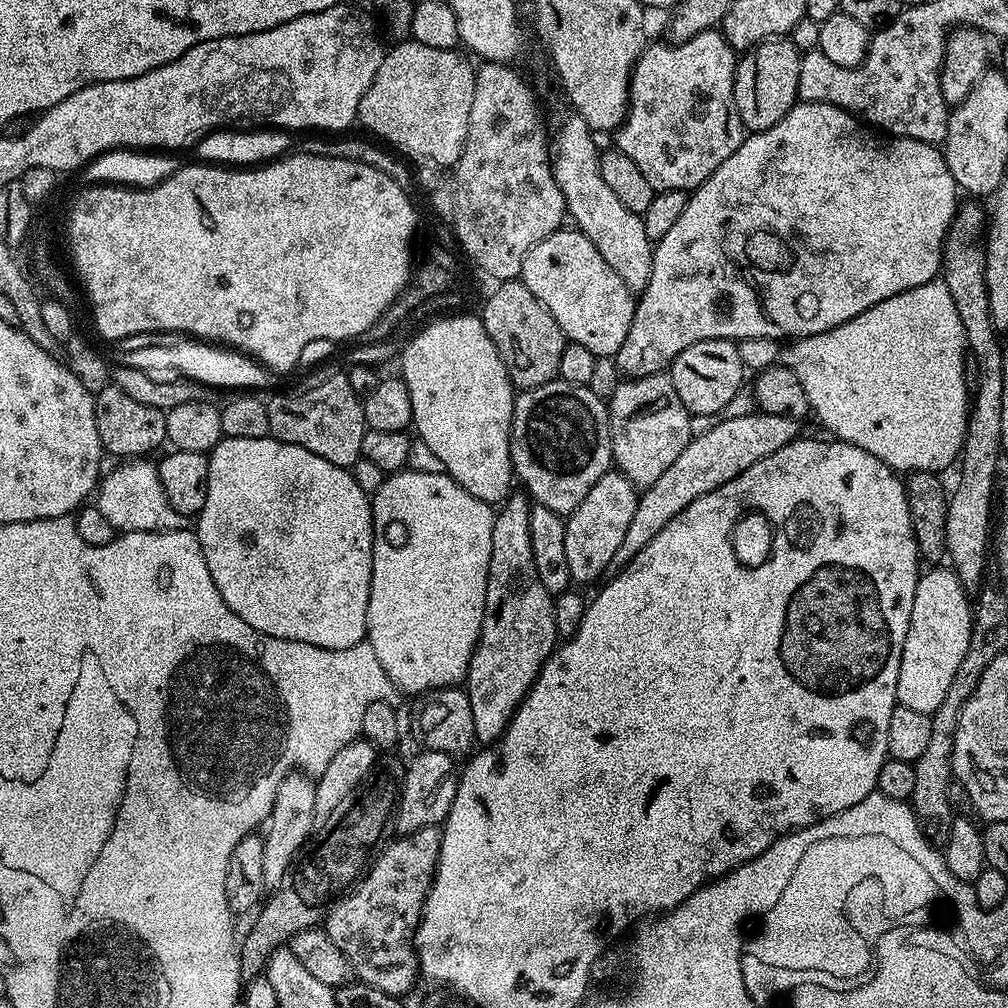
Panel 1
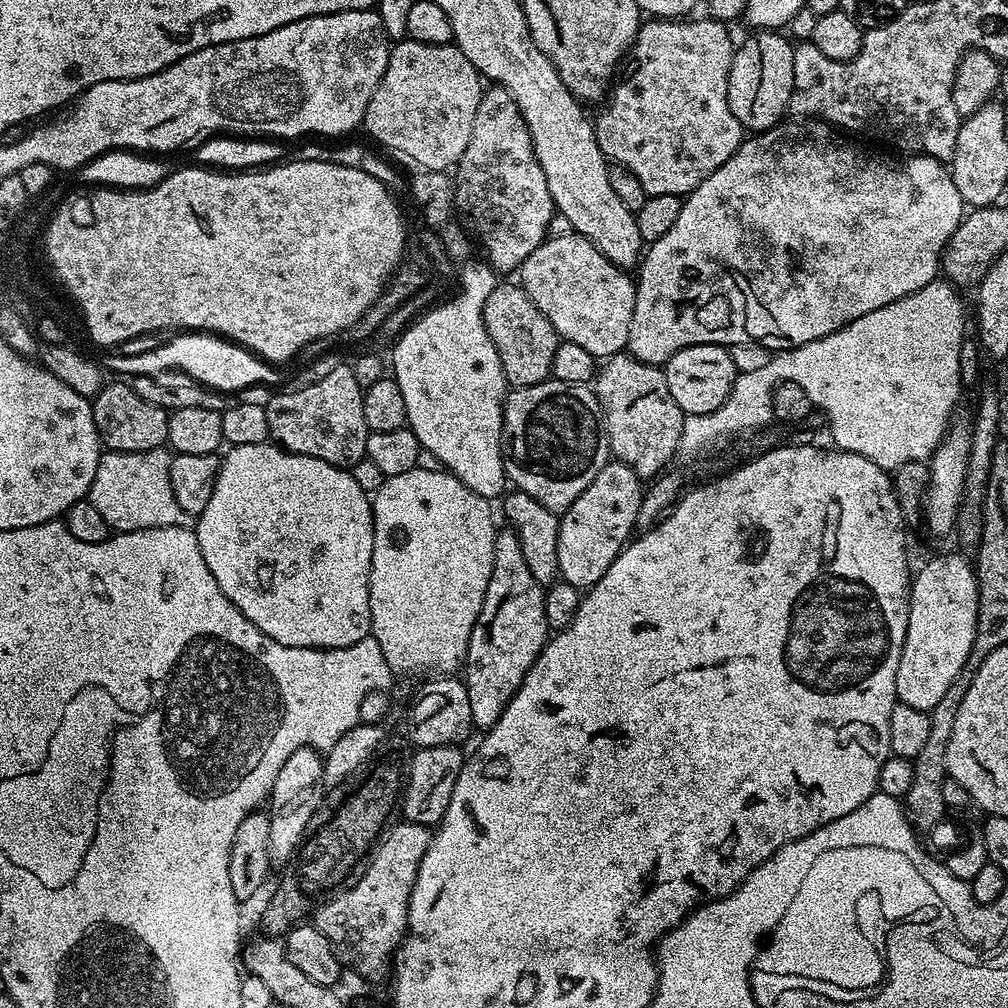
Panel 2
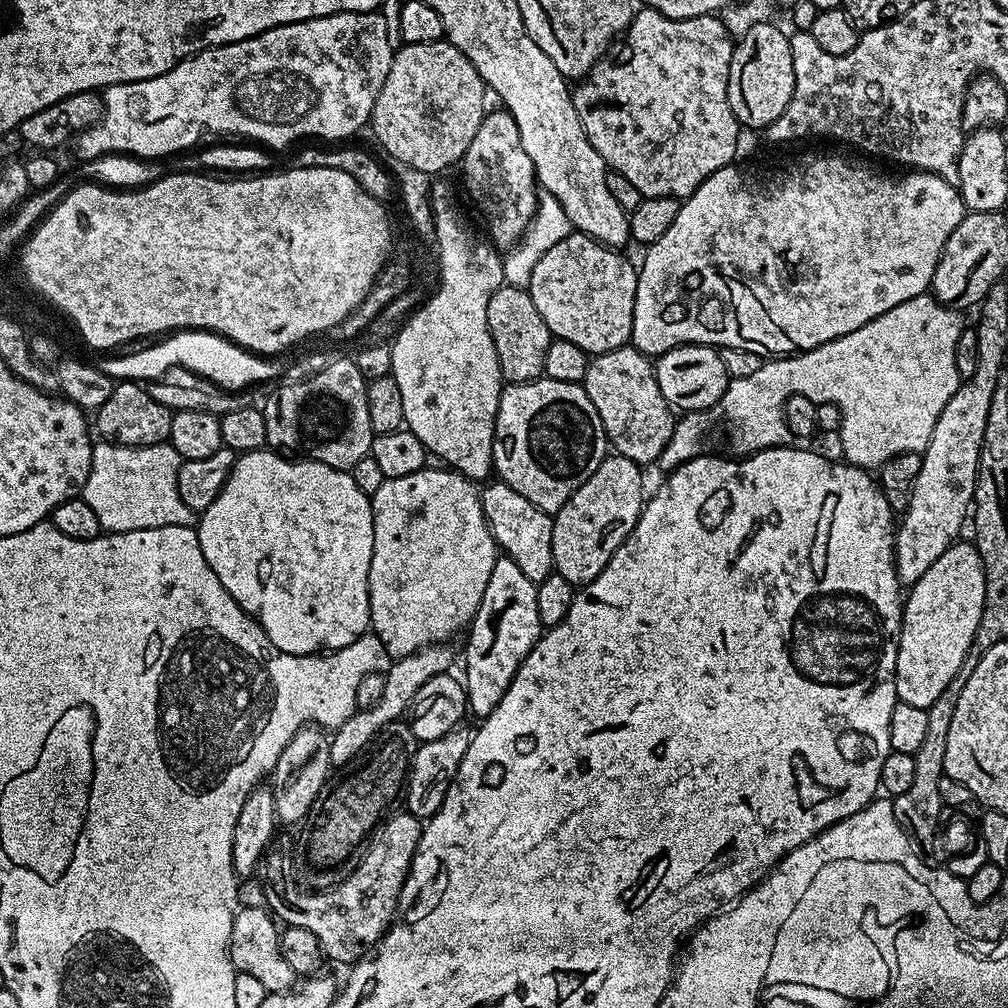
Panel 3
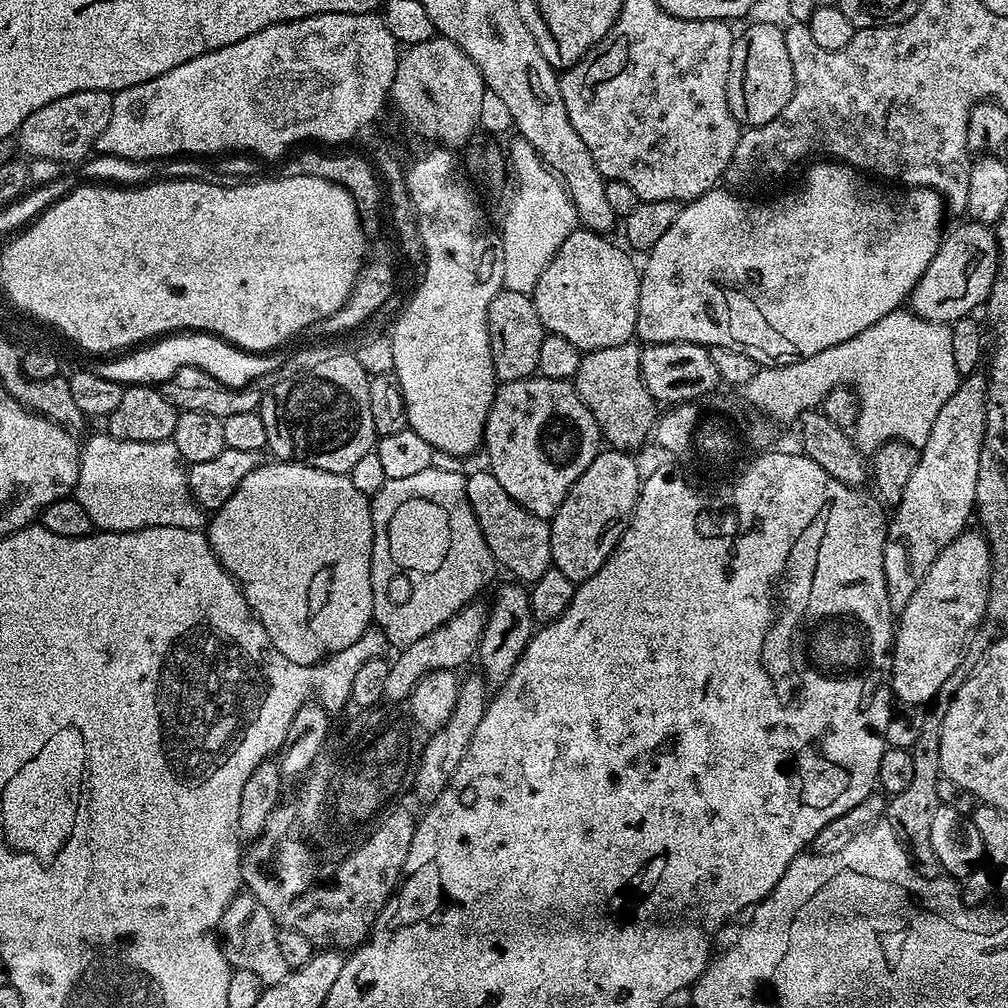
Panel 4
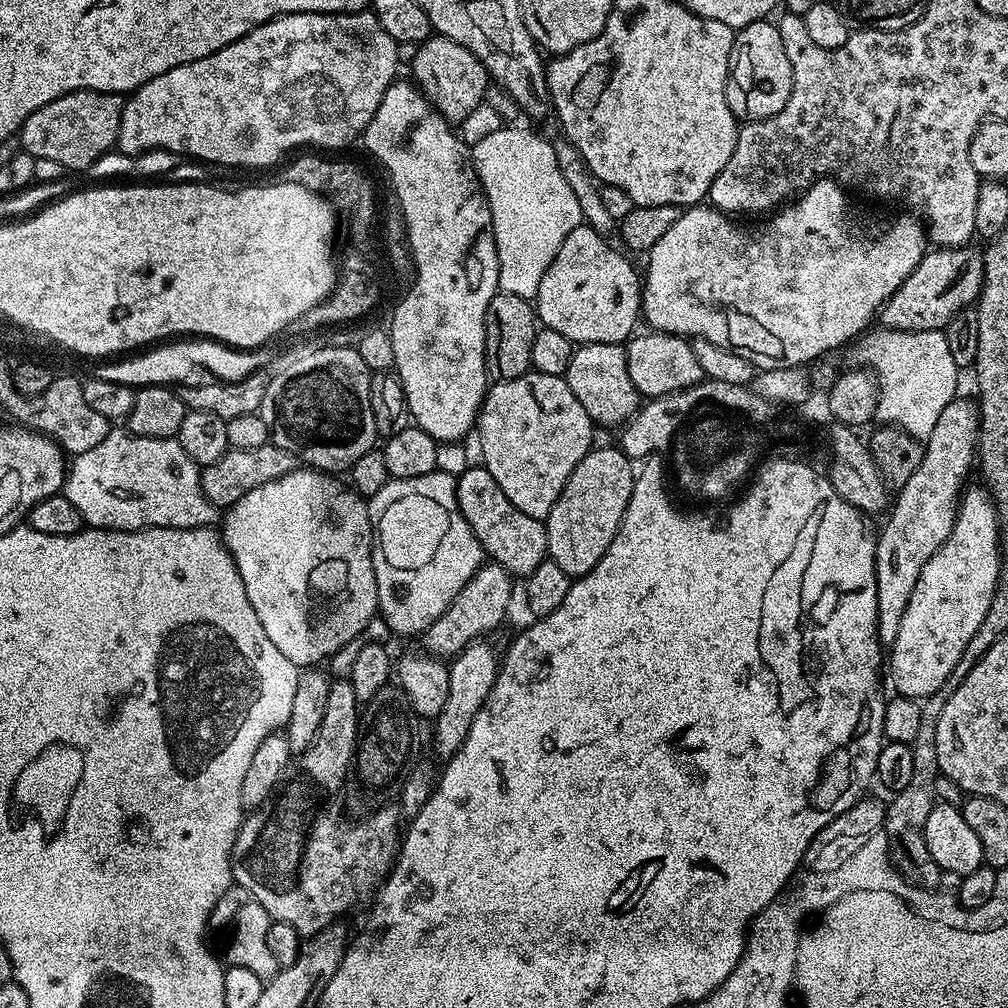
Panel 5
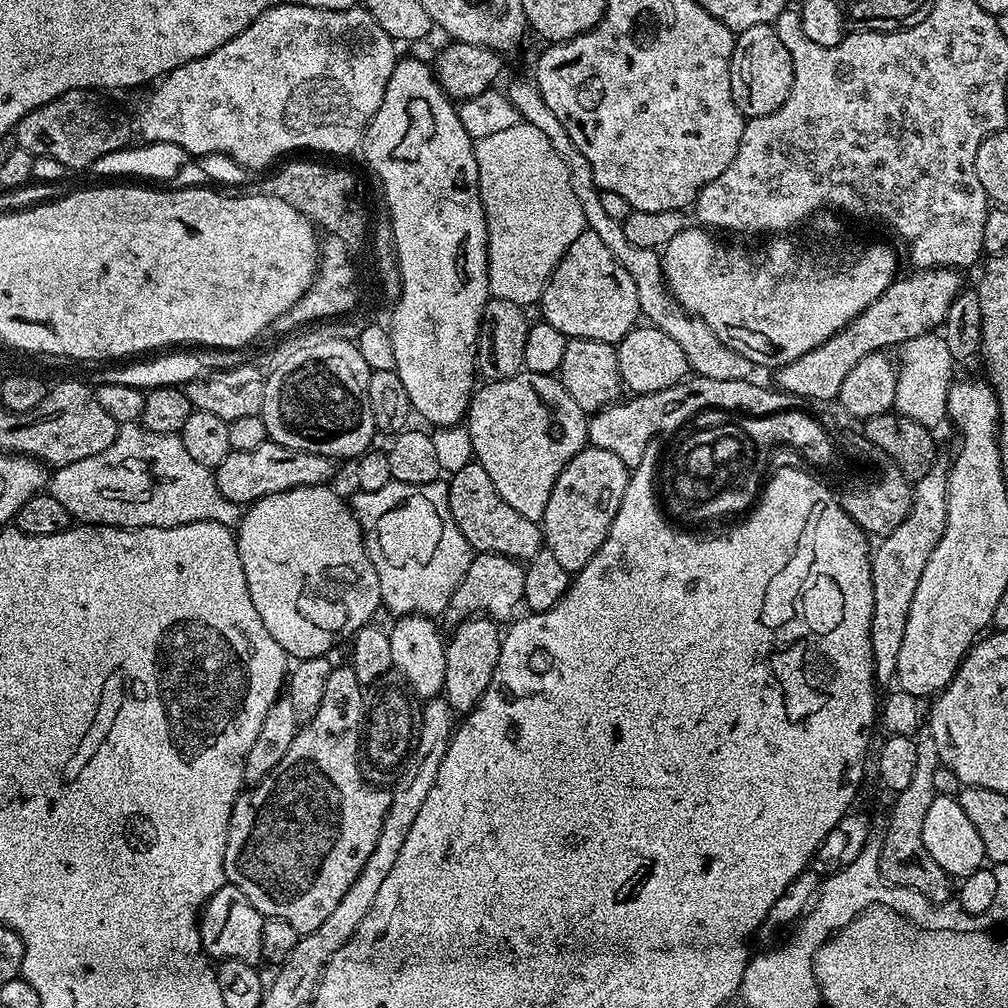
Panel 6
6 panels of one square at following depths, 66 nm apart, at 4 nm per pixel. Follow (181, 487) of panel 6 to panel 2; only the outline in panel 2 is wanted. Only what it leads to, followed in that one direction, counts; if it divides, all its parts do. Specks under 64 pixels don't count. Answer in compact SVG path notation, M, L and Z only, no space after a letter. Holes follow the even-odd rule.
M159 448L145 452L105 451L98 462L98 470L94 474L87 499L102 513L102 518L106 518L109 529L117 533L166 526L192 528L193 516L178 506L174 490L170 490L171 461L172 456Z

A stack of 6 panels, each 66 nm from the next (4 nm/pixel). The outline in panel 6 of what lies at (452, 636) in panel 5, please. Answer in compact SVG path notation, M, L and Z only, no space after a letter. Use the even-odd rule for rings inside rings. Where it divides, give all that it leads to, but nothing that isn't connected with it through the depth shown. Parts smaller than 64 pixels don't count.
M477 552L470 562L470 570L466 570L462 582L458 582L458 590L454 590L448 609L442 613L443 619L448 619L449 625L455 626L462 620L486 614L490 620L511 622L521 611L525 586L524 564L521 561L511 560L502 554Z

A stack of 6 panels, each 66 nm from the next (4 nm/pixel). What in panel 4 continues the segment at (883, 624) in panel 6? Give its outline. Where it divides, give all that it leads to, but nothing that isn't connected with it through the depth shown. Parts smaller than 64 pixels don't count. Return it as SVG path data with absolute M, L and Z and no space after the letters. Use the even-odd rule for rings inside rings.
M984 374L965 375L959 386L946 398L946 406L938 410L934 426L930 426L930 438L926 438L920 449L918 466L910 474L910 483L902 493L902 502L895 505L888 521L888 533L884 543L882 566L886 574L886 594L890 598L893 613L899 612L914 598L914 590L922 586L926 570L934 566L934 558L954 542L969 527L968 519L973 519L978 486L978 458L982 454L982 438L986 434L986 390L988 377Z

